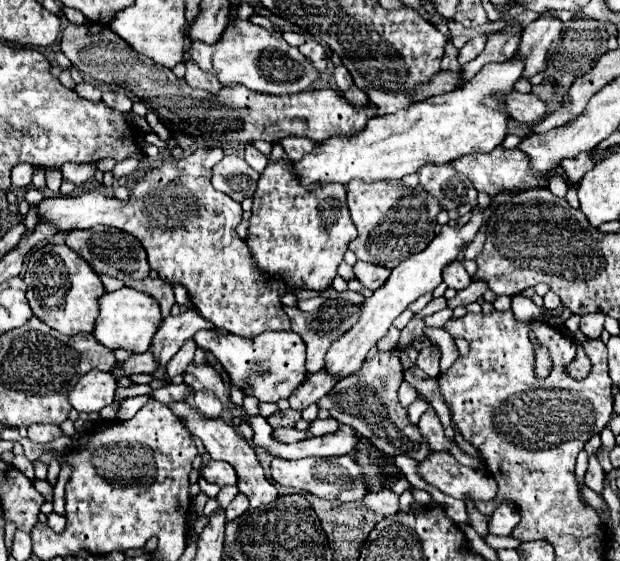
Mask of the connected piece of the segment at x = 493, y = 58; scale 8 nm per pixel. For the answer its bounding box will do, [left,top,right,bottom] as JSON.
[462,34,518,80]

